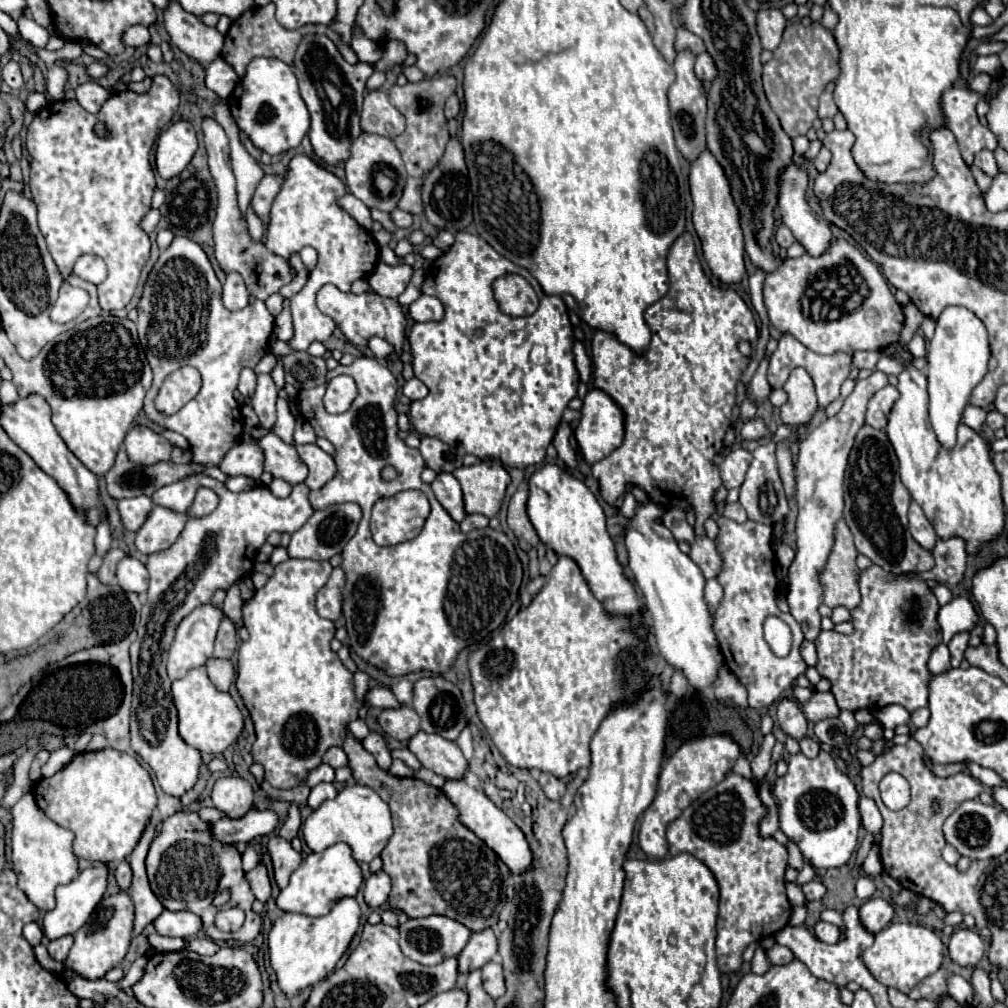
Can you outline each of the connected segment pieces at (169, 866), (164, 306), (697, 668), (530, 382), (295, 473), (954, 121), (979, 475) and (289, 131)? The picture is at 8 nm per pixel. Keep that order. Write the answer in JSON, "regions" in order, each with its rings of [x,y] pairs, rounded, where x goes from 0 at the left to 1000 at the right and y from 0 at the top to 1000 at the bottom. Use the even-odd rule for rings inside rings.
{"regions":[[[[176,806],[160,815],[160,823],[150,835],[146,847],[146,867],[152,887],[158,889],[166,903],[189,903],[201,911],[201,923],[213,935],[237,933],[249,935],[259,925],[259,909],[251,905],[249,897],[253,893],[243,867],[239,861],[239,847],[231,839],[217,837],[209,831],[205,815],[201,815],[193,806]],[[229,881],[229,893],[221,901],[209,899],[215,883]],[[225,901],[239,901],[243,905],[243,917],[233,925],[219,925],[213,919],[213,907]]],[[[176,234],[170,240],[170,244],[160,250],[158,258],[154,260],[154,264],[148,272],[148,278],[144,282],[144,288],[138,298],[136,308],[138,308],[138,317],[136,317],[138,339],[150,361],[150,367],[152,367],[152,383],[148,385],[148,389],[144,393],[144,403],[142,403],[146,415],[166,427],[172,427],[172,429],[184,433],[188,438],[188,448],[189,448],[191,460],[199,460],[203,464],[217,460],[223,454],[223,448],[227,448],[227,444],[235,442],[235,435],[241,429],[241,413],[239,413],[237,401],[231,395],[231,387],[235,385],[237,369],[245,363],[255,363],[255,359],[261,355],[261,351],[265,349],[265,337],[269,333],[273,315],[267,312],[267,308],[263,306],[263,302],[259,298],[253,298],[251,302],[247,302],[245,306],[235,308],[235,310],[225,308],[219,302],[219,280],[215,278],[213,268],[207,260],[203,248],[193,238],[188,238],[184,234]],[[180,363],[193,363],[199,369],[199,373],[201,373],[199,389],[195,391],[195,395],[191,395],[191,399],[186,399],[176,411],[162,413],[152,405],[152,397],[158,389],[162,375]]],[[[650,498],[634,500],[630,512],[624,514],[624,520],[618,528],[618,540],[624,552],[624,565],[630,573],[642,611],[648,617],[650,639],[656,651],[668,661],[680,667],[684,679],[693,687],[703,683],[711,671],[711,663],[717,659],[713,637],[705,625],[705,611],[697,595],[699,573],[693,562],[674,546],[672,536],[662,522],[654,518],[658,504]]],[[[455,230],[451,242],[426,264],[418,290],[436,296],[439,300],[441,313],[436,319],[412,321],[406,331],[411,373],[426,385],[424,395],[407,400],[408,423],[420,433],[436,435],[438,438],[453,444],[455,452],[469,450],[473,454],[493,454],[501,462],[509,464],[537,460],[541,446],[557,419],[557,411],[572,393],[574,381],[574,371],[570,367],[566,349],[570,337],[568,323],[557,294],[541,292],[537,282],[521,266],[493,252],[477,234],[469,234],[465,230]],[[513,271],[523,278],[529,278],[529,286],[537,294],[535,306],[527,313],[519,315],[499,312],[487,286],[495,274]]],[[[269,429],[257,437],[257,442],[263,450],[263,466],[271,470],[271,474],[279,474],[289,482],[303,478],[305,464],[295,452],[293,440],[285,440]]],[[[943,85],[934,93],[934,101],[932,101],[938,123],[947,133],[953,155],[959,161],[959,165],[965,163],[967,151],[975,147],[982,150],[989,147],[987,133],[979,129],[967,113],[967,103],[971,101],[971,97],[973,95],[969,91]]],[[[886,339],[874,347],[874,351],[896,361],[894,371],[890,373],[892,379],[888,383],[894,393],[886,401],[878,425],[892,456],[894,478],[902,486],[904,494],[914,500],[932,534],[953,532],[959,536],[959,548],[969,550],[973,538],[987,534],[997,520],[991,470],[987,468],[979,440],[965,425],[951,421],[949,440],[938,448],[938,444],[930,440],[930,433],[920,413],[920,375],[906,363],[902,345]]],[[[275,58],[249,60],[243,75],[227,95],[227,107],[237,129],[243,131],[257,149],[269,155],[295,147],[307,131],[307,109],[297,95],[295,77],[289,65]]]]}

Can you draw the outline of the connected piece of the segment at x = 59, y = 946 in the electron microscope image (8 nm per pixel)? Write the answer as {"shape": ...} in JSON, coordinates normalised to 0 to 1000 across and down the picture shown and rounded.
{"shape":[[[61,929],[61,933],[49,933],[47,942],[49,942],[53,952],[63,954],[66,950],[66,946],[68,946],[70,937],[72,937],[72,929]]]}

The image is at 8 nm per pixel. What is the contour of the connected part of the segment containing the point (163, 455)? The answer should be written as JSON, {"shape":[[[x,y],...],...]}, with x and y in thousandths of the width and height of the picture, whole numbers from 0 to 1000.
{"shape":[[[132,423],[124,433],[124,446],[132,460],[148,462],[168,456],[172,442],[162,433],[150,429],[148,425]]]}

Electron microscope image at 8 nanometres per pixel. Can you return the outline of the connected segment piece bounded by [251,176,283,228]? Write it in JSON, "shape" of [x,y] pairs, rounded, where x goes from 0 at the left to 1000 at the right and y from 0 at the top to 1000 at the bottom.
{"shape":[[[263,175],[255,187],[253,187],[253,192],[249,196],[249,206],[251,210],[259,216],[261,220],[261,226],[267,226],[267,206],[277,190],[277,185],[281,181],[281,175]]]}

